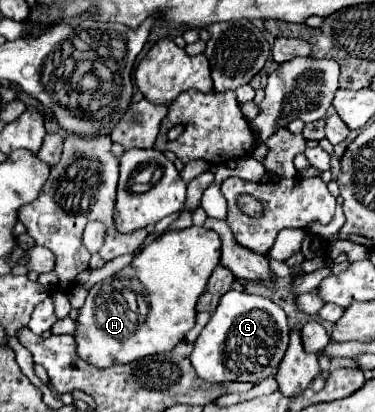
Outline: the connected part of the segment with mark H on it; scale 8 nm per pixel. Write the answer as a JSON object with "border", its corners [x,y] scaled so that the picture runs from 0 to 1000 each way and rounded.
{"border":[[[544,551],[459,556],[379,604],[341,648],[256,687],[208,765],[203,852],[256,891],[453,852],[512,799],[523,731],[587,638],[587,575]]]}

